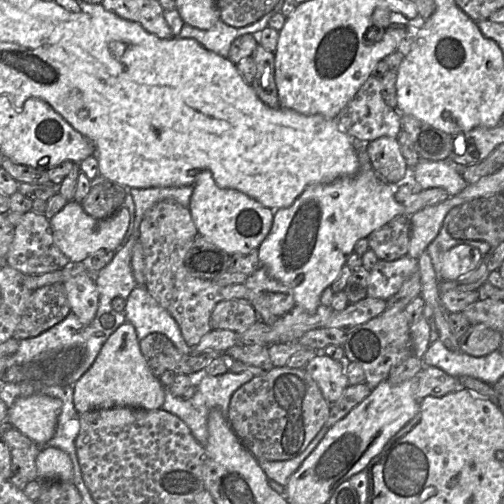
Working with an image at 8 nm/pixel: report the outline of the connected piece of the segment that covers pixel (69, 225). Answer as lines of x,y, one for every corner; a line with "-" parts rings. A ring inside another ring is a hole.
75,201
67,202
56,215
49,219
54,243
70,262
82,262
100,250
115,252
122,247
129,221
129,210
125,207
121,207
109,218
95,219
85,213
82,205

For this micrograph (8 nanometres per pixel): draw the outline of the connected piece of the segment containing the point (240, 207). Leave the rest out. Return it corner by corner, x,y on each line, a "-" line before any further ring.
209,170
201,171
193,184
188,209
198,231
229,256
239,253
248,254
256,250
267,237
273,223
274,211
253,198
236,190
220,188

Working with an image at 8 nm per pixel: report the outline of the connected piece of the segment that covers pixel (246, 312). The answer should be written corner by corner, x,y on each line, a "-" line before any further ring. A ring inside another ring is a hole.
244,299
220,301
216,304
210,316
212,330
230,330
235,333
244,331
257,321
257,312

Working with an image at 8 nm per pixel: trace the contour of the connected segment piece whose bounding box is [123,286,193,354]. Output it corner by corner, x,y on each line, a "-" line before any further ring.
137,286
131,291
123,312
126,322
134,326
139,341
151,333
160,333
164,334
180,352
192,353
193,347
185,342
176,321
148,293
145,286

